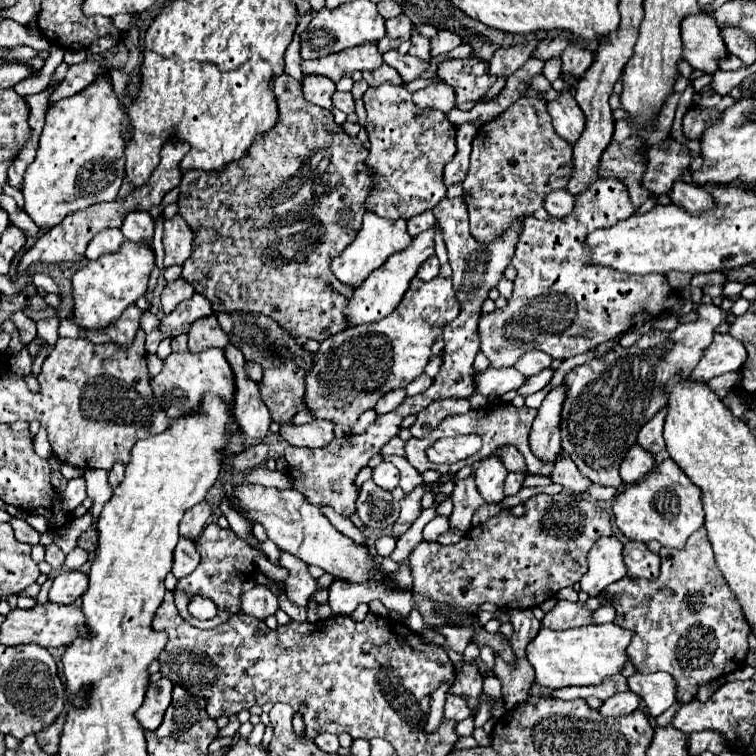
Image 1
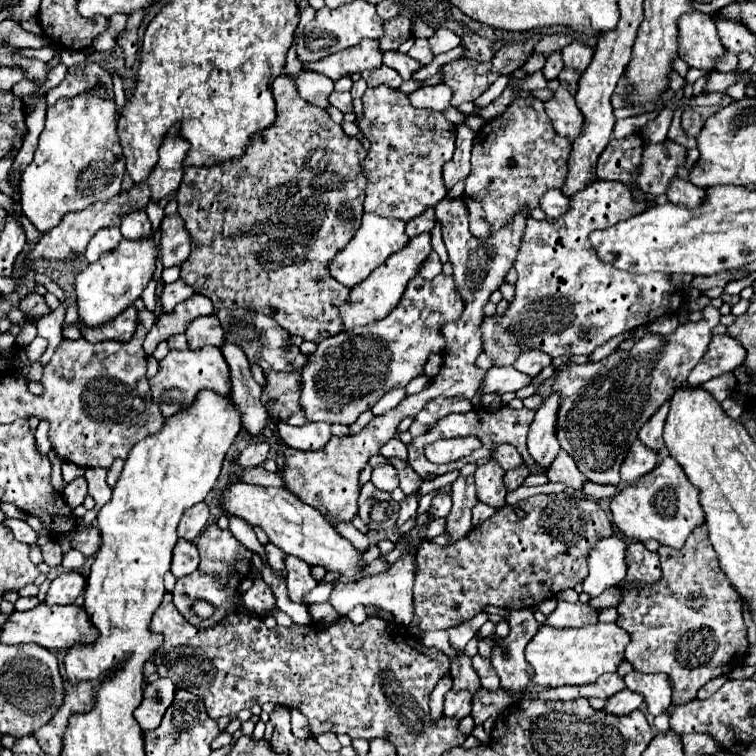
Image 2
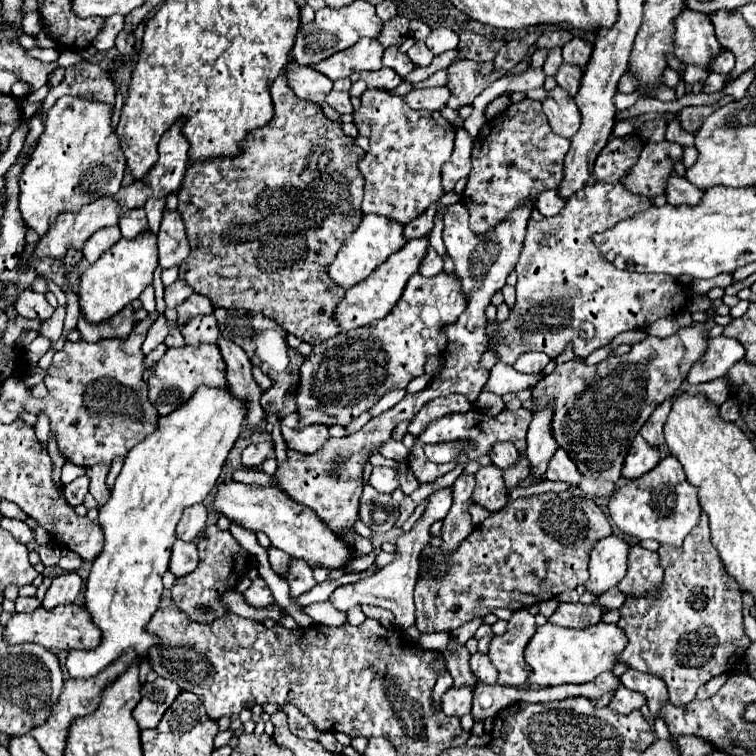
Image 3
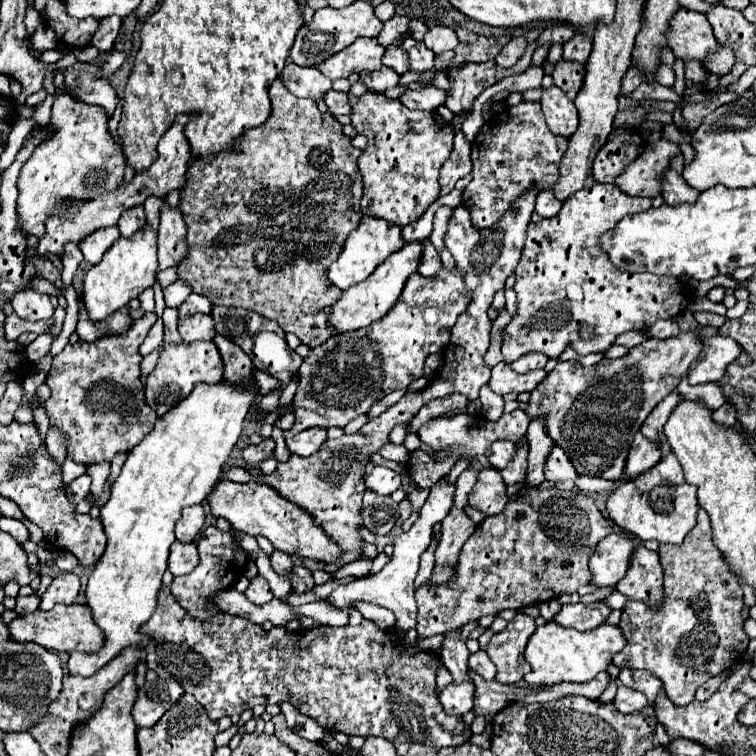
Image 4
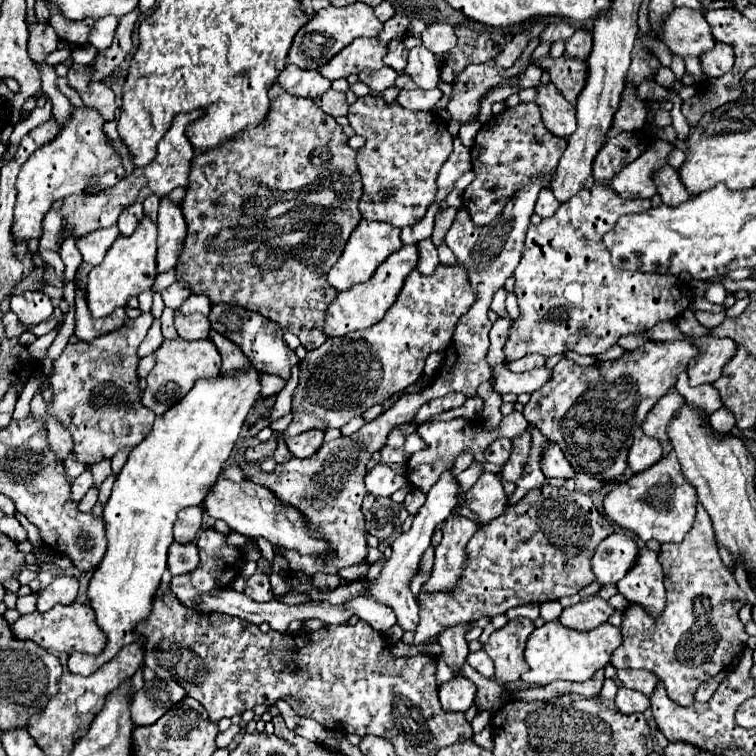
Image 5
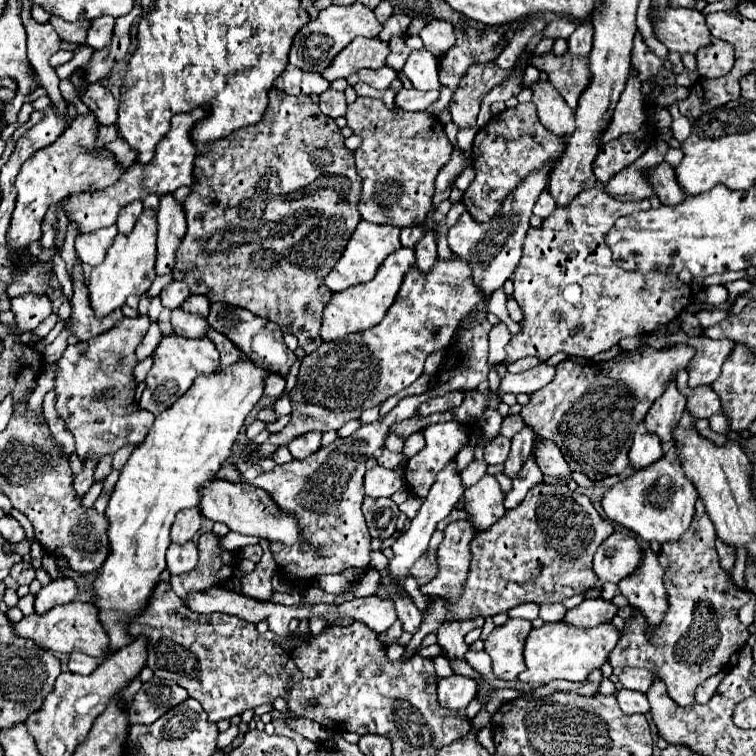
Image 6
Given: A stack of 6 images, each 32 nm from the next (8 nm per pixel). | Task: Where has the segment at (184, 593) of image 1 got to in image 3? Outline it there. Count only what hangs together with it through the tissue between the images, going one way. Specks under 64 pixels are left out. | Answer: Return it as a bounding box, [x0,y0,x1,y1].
[172,526,248,624]

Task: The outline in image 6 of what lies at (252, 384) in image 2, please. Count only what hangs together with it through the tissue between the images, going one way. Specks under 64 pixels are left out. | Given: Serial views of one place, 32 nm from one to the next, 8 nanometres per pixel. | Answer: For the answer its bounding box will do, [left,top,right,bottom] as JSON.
[206,328,240,368]

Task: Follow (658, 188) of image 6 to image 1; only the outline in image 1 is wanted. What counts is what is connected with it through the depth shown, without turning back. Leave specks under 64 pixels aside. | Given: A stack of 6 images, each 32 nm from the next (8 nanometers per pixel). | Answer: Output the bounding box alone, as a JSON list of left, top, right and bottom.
[668,180,712,214]

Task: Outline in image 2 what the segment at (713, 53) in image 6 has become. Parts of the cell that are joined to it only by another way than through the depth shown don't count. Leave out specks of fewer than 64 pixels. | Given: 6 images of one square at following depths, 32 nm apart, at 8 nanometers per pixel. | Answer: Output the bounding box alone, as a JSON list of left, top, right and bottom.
[716,52,738,72]

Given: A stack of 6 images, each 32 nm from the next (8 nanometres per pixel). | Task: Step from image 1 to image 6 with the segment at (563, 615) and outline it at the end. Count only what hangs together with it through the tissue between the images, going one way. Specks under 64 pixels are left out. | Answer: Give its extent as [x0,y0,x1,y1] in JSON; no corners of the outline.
[564,598,618,628]

